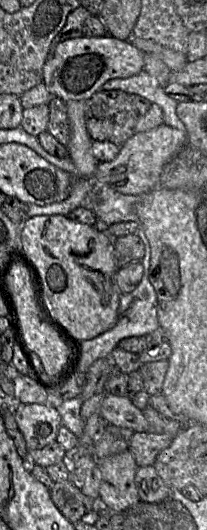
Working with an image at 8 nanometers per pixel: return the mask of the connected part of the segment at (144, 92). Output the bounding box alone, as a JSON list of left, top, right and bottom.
[102,70,186,134]

